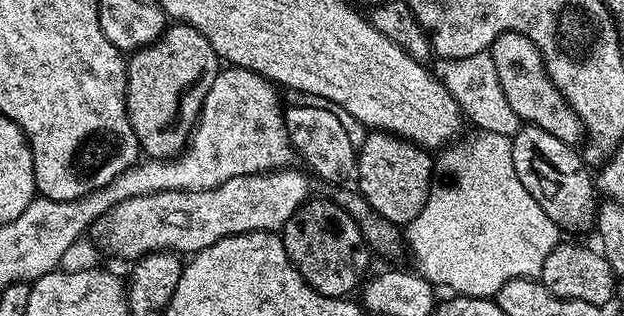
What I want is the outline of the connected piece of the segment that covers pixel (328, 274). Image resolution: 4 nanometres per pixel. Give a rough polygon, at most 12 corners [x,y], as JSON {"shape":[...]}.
{"shape":[[310,197],[280,236],[332,298],[362,285],[371,249],[331,197]]}

